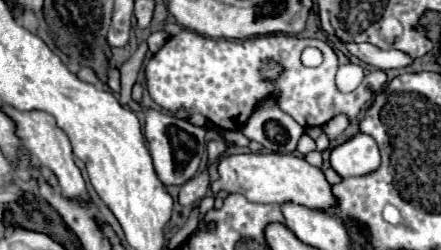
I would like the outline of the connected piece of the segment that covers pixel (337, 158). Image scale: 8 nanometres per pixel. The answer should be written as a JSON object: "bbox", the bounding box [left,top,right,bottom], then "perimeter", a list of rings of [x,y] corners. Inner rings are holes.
{"bbox":[330,133,380,179],"perimeter":[[[358,133],[330,153],[330,163],[332,169],[344,179],[360,177],[374,173],[380,167],[380,151],[370,135]]]}

